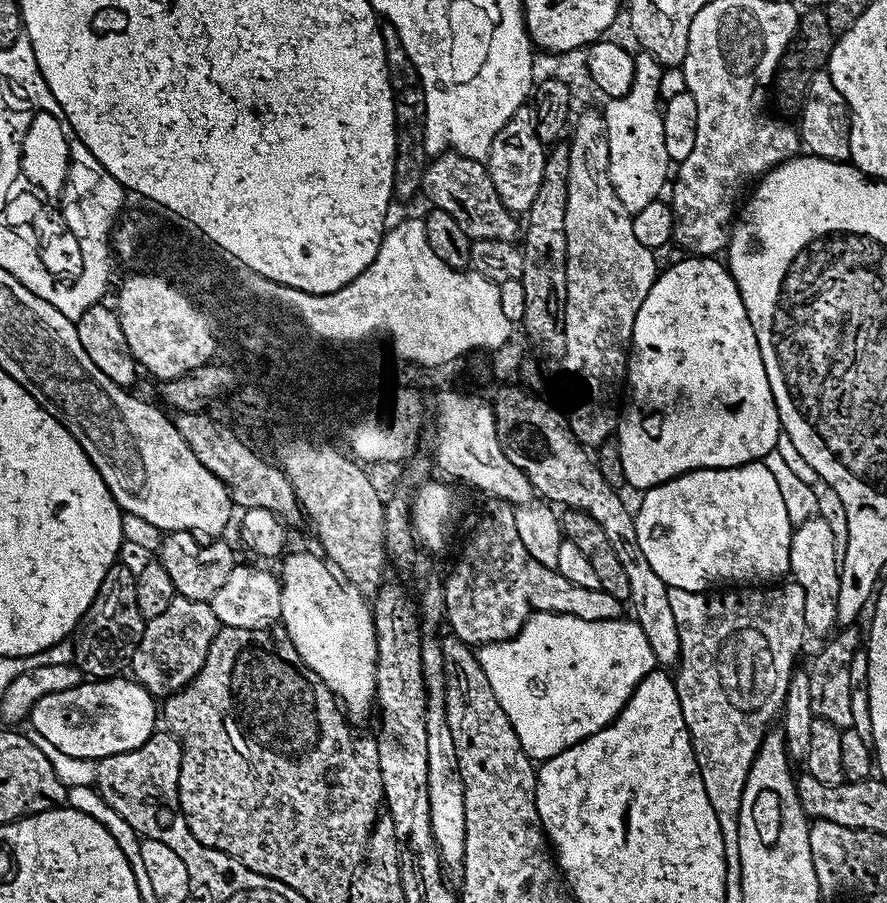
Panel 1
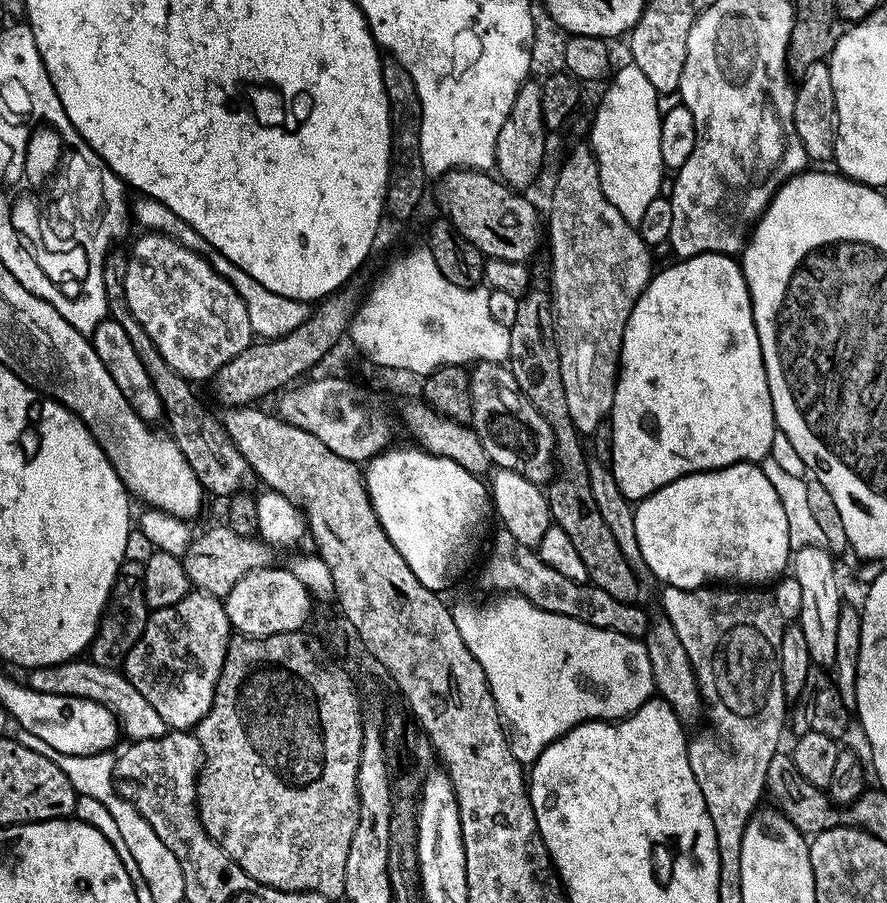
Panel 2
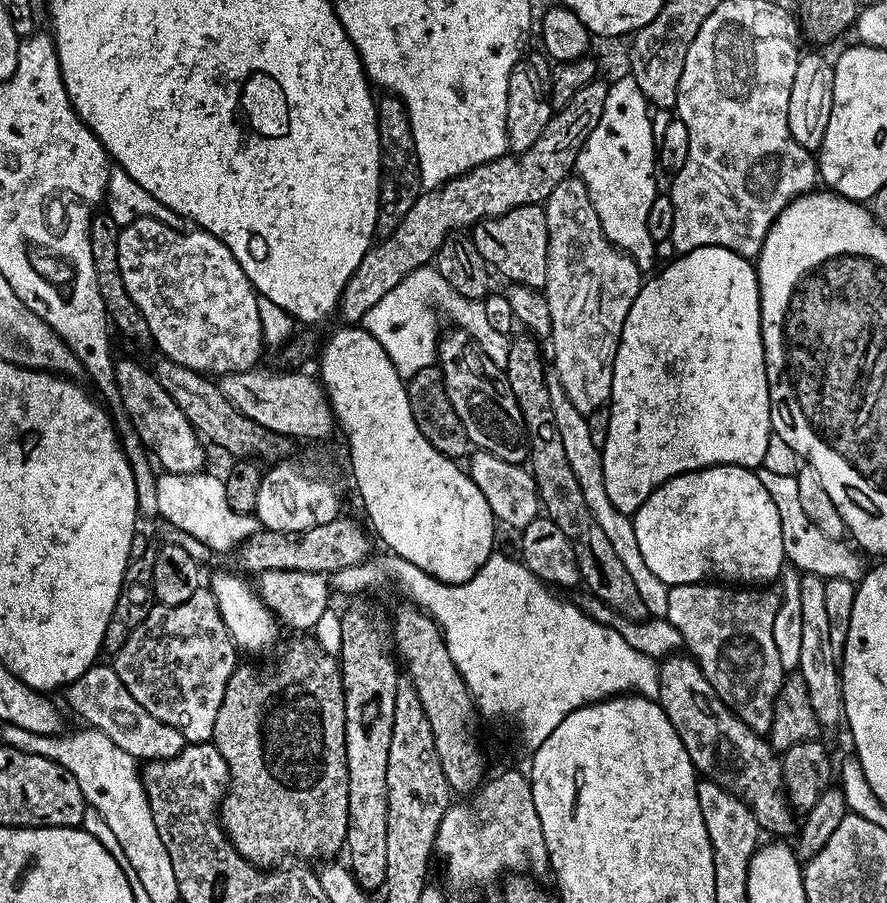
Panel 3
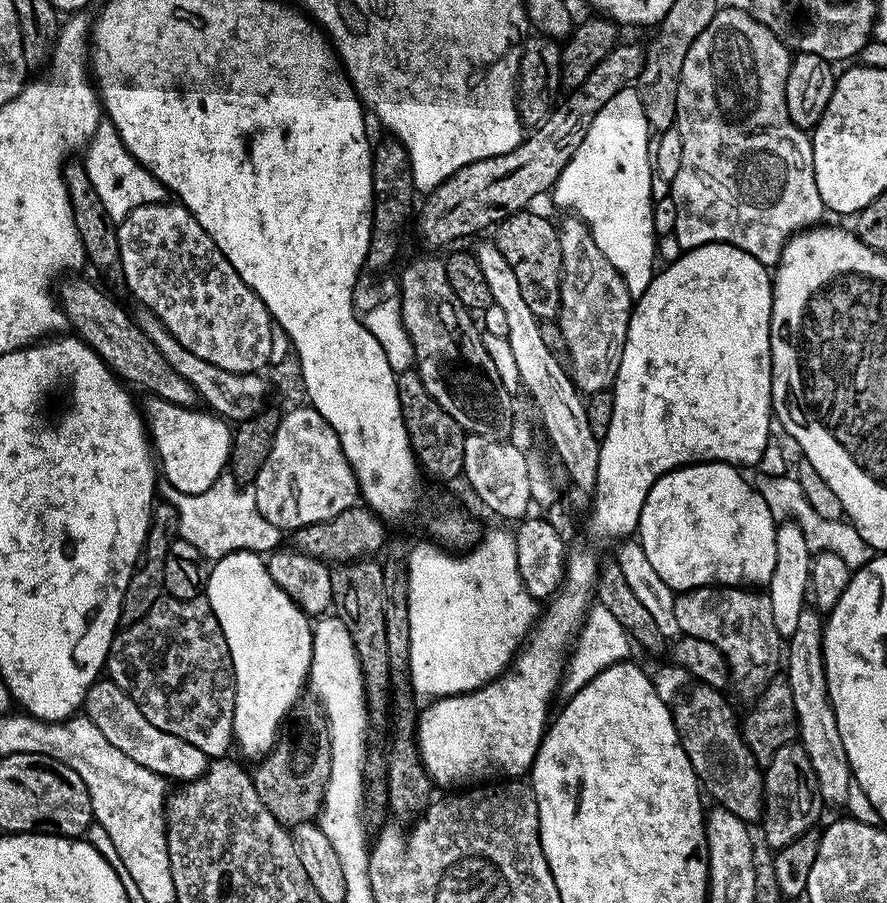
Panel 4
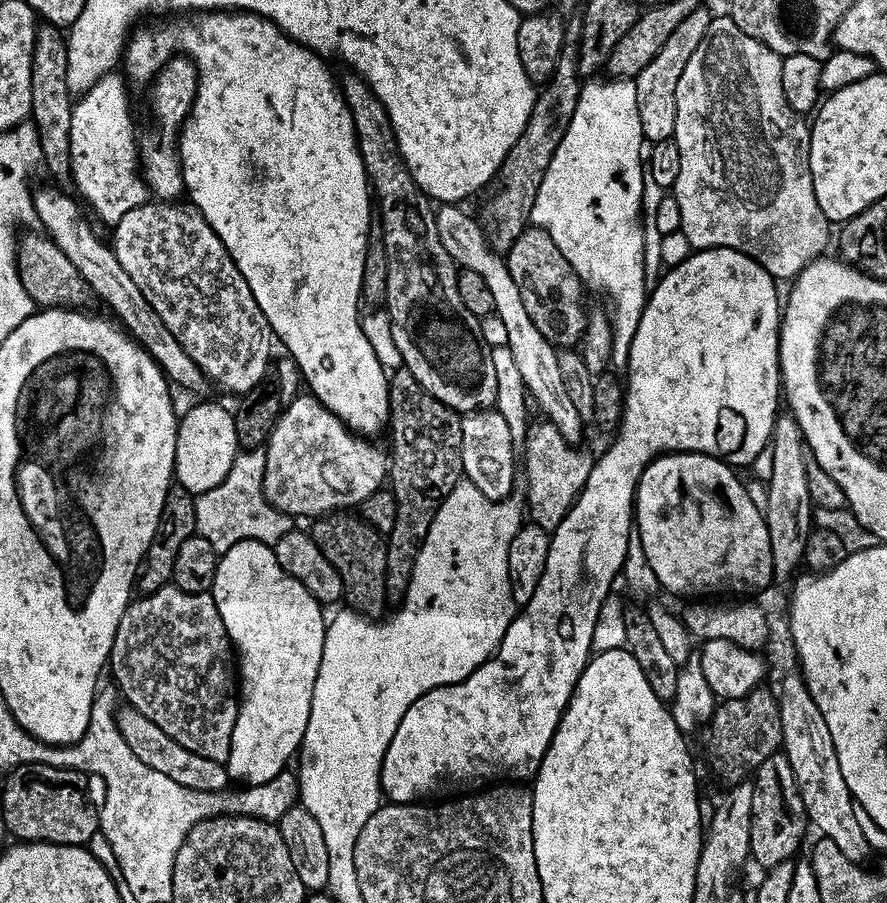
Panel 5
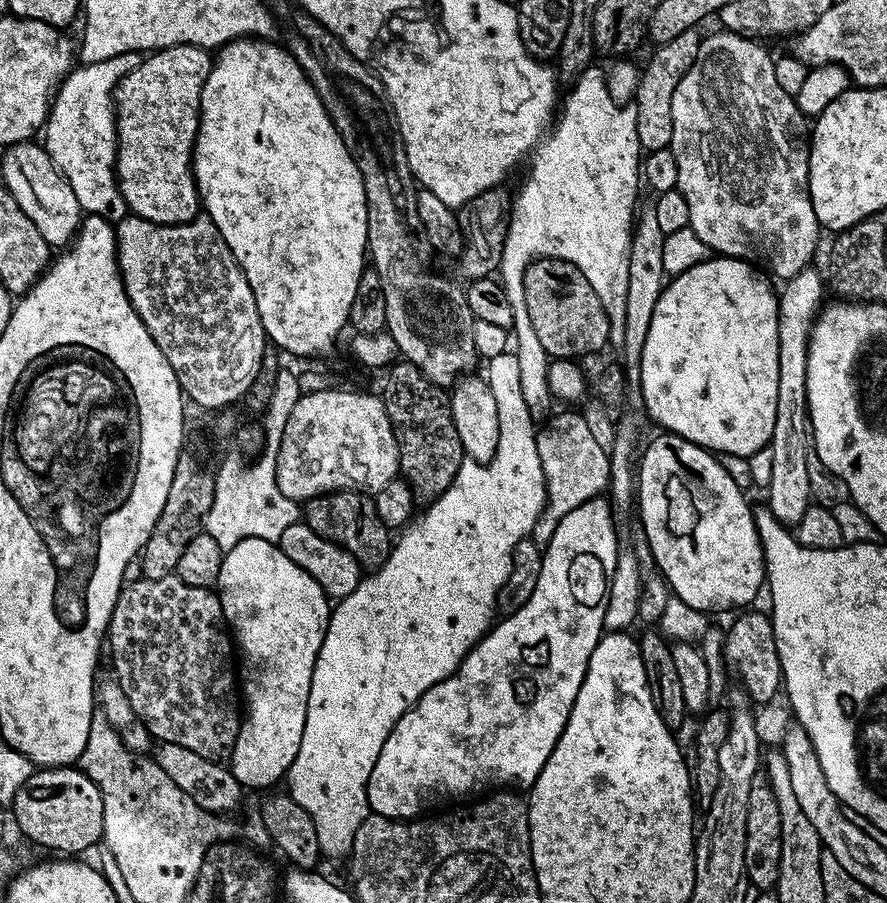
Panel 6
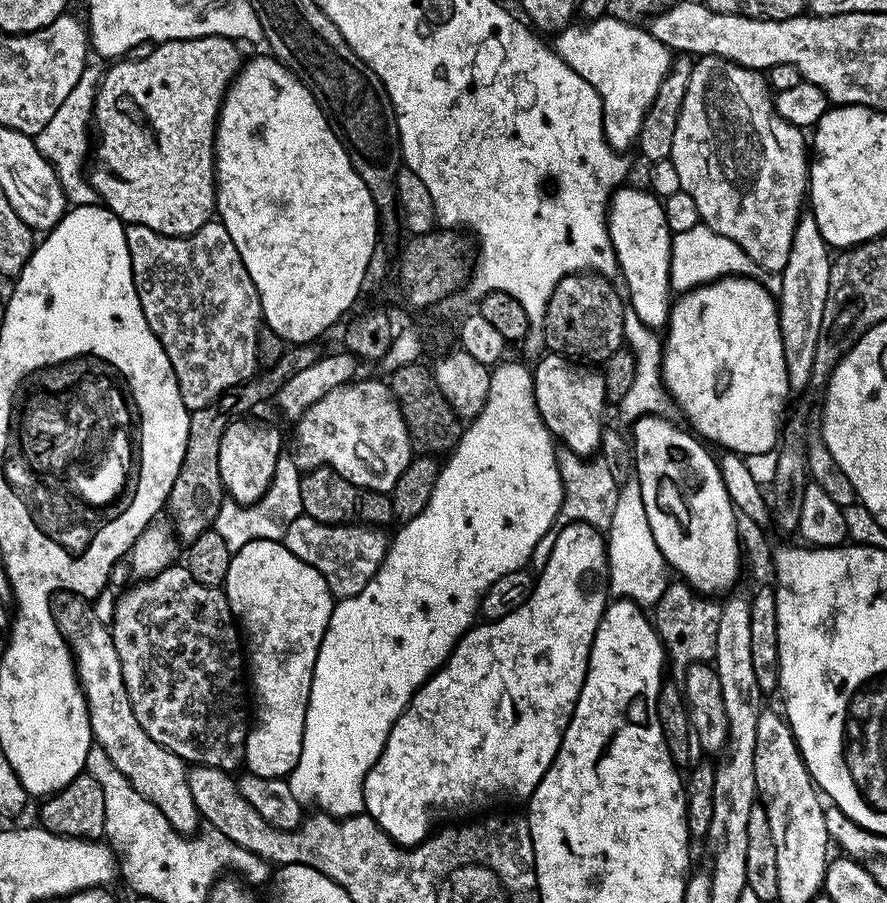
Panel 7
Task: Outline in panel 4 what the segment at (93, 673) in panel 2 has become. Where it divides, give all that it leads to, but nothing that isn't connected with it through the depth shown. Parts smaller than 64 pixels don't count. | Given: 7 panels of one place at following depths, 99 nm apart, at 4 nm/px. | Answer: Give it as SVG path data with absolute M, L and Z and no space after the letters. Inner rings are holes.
M98 678L89 686L82 705L83 711L102 730L102 734L126 758L134 758L138 766L146 766L146 770L154 770L154 774L163 776L165 781L187 782L197 780L205 772L210 757L202 754L198 746L190 746L190 742L182 742L182 738L174 738L174 734L166 734L166 730L158 730L140 707L132 701L125 689L118 687L110 678Z

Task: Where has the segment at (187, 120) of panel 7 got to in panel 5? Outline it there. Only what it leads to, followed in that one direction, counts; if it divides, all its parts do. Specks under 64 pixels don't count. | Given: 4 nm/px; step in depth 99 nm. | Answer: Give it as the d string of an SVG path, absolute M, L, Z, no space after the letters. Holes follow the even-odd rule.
M174 56L166 61L152 77L152 124L156 129L139 137L139 171L149 193L160 202L176 202L185 195L184 179L180 173L178 137L184 120L196 97L198 74L194 62L186 56ZM181 196L181 197L180 197Z

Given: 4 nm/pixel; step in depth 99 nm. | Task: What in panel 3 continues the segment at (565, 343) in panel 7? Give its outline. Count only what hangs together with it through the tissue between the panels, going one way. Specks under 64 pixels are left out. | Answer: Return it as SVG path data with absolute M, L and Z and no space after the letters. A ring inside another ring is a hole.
M541 205L518 206L505 216L479 220L472 225L470 235L489 269L496 271L497 268L505 276L505 281L543 289L548 277L548 219Z

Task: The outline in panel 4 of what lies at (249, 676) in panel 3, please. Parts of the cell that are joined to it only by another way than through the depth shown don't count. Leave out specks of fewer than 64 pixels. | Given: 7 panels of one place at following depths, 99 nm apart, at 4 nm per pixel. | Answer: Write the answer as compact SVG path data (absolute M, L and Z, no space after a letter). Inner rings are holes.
M301 703L283 725L275 746L255 765L256 789L264 805L285 826L312 822L324 807L324 791L330 778L328 721L315 703Z

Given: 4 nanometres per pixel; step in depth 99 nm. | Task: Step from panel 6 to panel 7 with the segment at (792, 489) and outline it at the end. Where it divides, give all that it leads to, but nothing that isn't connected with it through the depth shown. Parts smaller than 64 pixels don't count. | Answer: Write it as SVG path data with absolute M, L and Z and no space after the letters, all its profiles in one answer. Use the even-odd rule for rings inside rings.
M811 214L801 215L794 230L794 242L790 246L790 258L786 258L784 271L779 273L780 333L782 350L786 358L788 386L793 393L808 388L814 366L814 346L818 346L818 334L822 330L822 310L826 310L826 294L830 286L830 270L834 256L828 243L818 230L818 222Z

